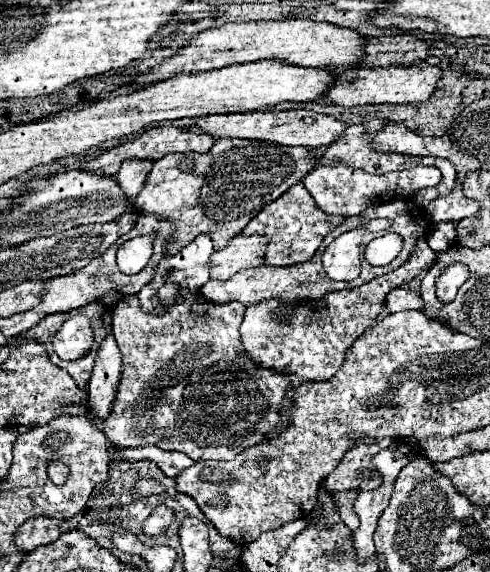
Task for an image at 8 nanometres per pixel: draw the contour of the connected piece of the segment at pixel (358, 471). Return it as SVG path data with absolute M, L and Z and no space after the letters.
M385 438L375 444L359 446L355 452L347 452L339 466L323 480L323 488L327 494L333 494L337 490L373 490L381 484L381 474L371 466L371 460L377 452L389 448L393 444L391 438Z

